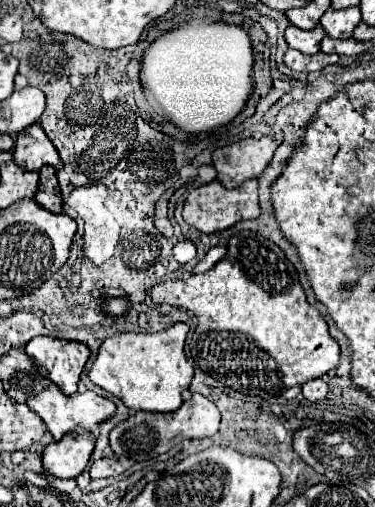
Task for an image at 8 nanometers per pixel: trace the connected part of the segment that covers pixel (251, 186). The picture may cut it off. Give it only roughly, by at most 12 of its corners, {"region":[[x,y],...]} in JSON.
{"region":[[215,179],[185,199],[183,219],[215,233],[259,217],[257,179],[225,189]]}

